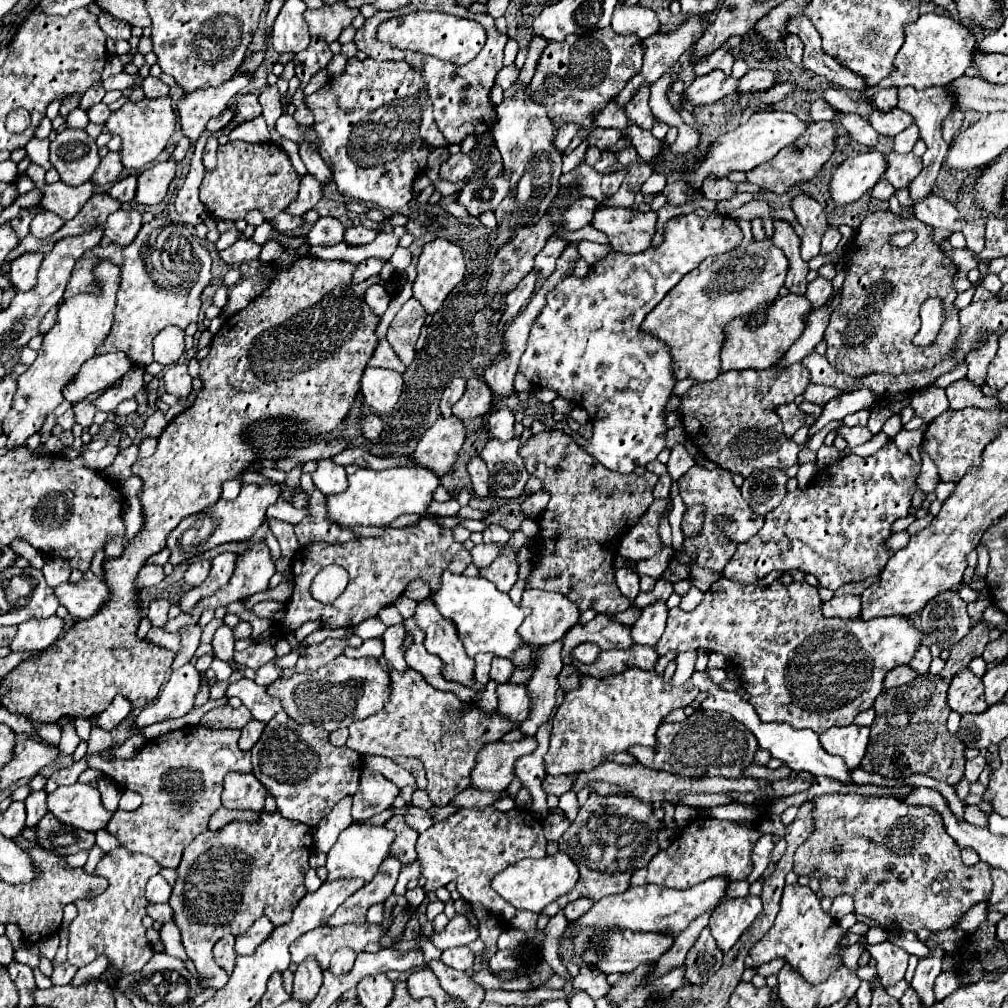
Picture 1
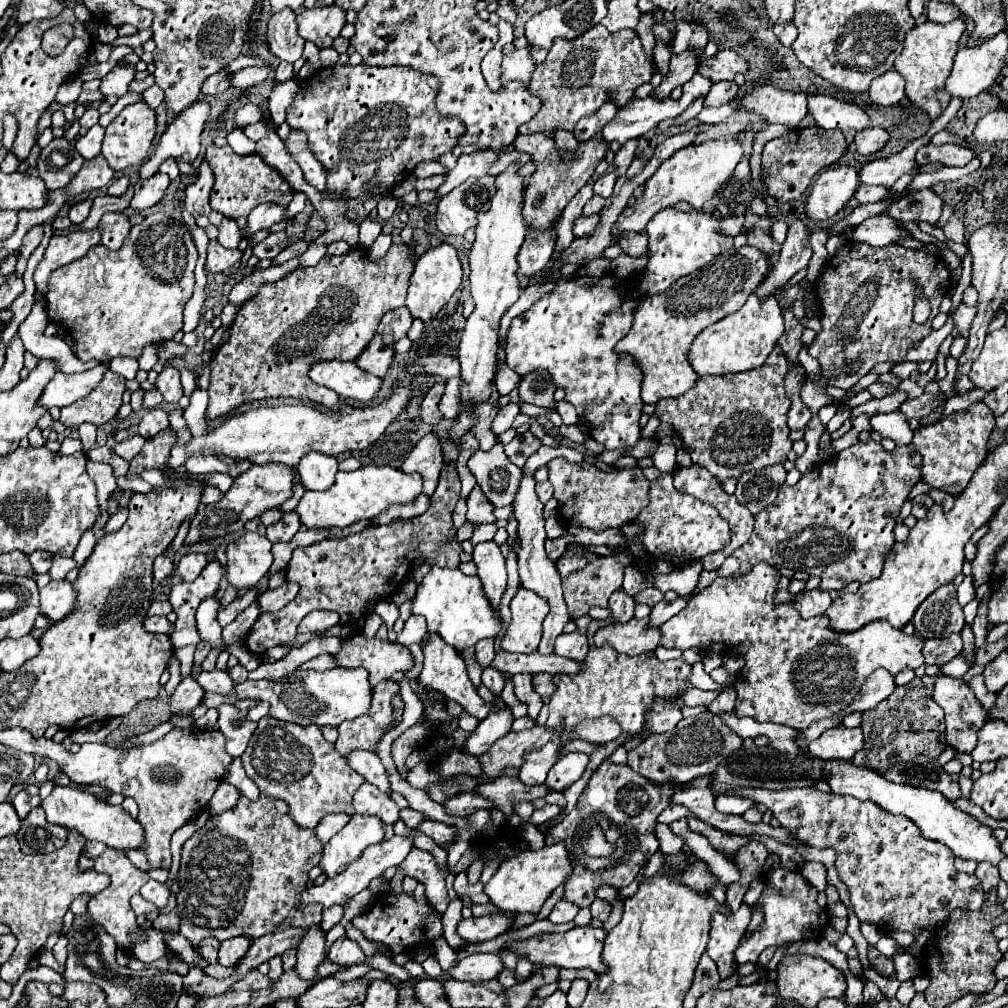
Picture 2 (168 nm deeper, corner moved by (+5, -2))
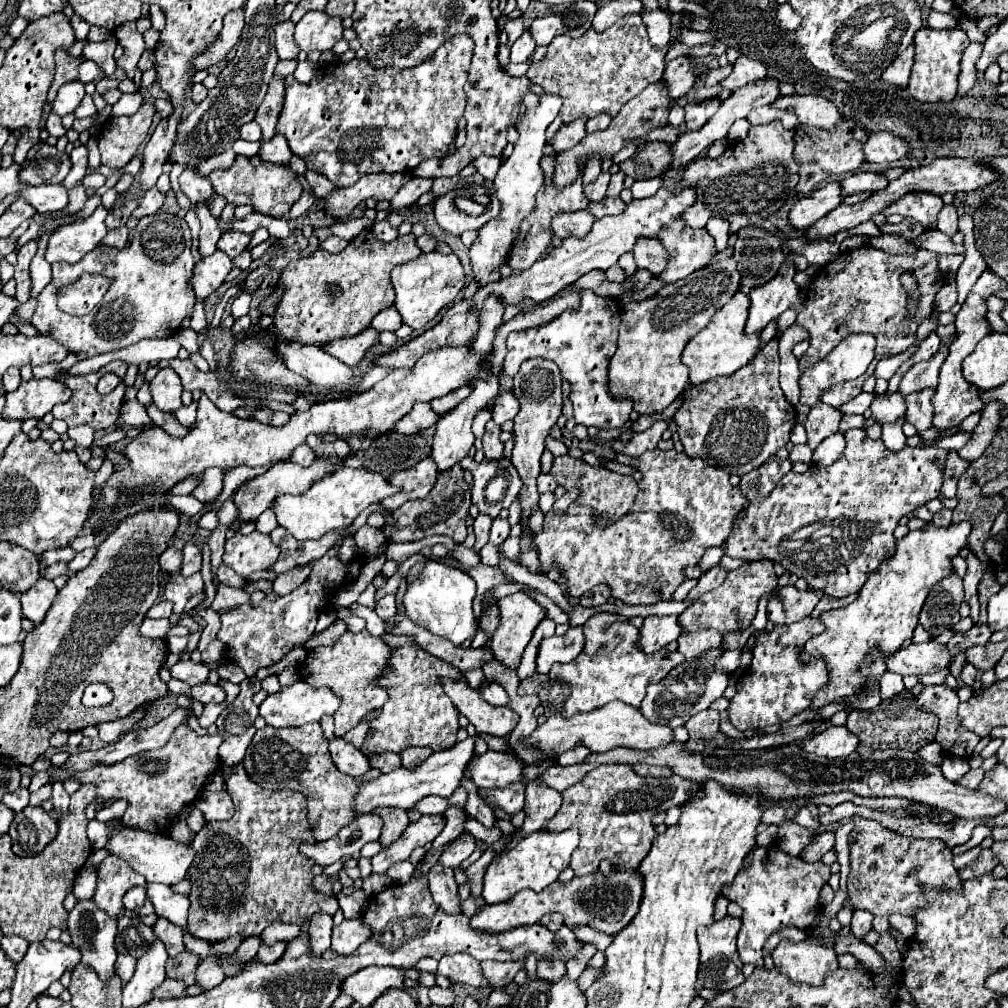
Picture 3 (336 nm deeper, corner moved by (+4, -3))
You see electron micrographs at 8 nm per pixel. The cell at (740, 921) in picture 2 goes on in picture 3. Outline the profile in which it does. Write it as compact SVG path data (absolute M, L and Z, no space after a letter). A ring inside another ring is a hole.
M723 917L721 921L715 921L713 925L699 927L697 937L699 937L699 947L701 947L701 965L699 965L699 983L707 989L723 989L729 991L733 987L739 987L745 977L741 973L741 959L737 955L737 933L741 929L741 919L737 917Z

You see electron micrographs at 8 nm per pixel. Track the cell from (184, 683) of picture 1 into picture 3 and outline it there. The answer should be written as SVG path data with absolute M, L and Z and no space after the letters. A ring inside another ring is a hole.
M205 683L205 685L195 685L191 687L191 699L207 705L207 703L221 703L225 699L225 693L221 691L219 685L211 685L211 683Z

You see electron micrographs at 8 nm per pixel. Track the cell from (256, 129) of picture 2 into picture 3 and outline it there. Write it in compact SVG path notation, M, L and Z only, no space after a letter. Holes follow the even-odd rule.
M249 121L239 129L239 137L245 141L259 141L261 139L261 127L255 121Z

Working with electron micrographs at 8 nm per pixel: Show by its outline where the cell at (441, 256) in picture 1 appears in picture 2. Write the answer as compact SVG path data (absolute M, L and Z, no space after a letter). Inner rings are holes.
M440 244L436 248L430 248L416 260L414 272L410 276L410 286L408 286L404 306L410 310L412 318L428 322L444 308L444 304L458 290L460 282L462 282L462 264L458 260L456 248L450 244Z

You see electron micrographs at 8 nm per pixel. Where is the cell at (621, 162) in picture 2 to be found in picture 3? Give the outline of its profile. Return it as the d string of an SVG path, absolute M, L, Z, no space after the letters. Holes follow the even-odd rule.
M623 171L611 175L611 183L609 183L609 189L607 189L607 195L609 195L609 197L619 197L619 193L621 193L623 187L625 187L625 177L627 177L627 175L623 175Z

